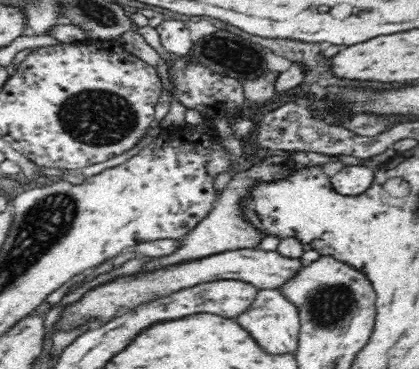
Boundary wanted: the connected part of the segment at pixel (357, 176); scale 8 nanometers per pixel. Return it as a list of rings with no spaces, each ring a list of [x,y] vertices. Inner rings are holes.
[[[352,165],[338,171],[331,179],[333,189],[346,196],[361,195],[367,191],[376,179],[375,169],[370,167]]]

